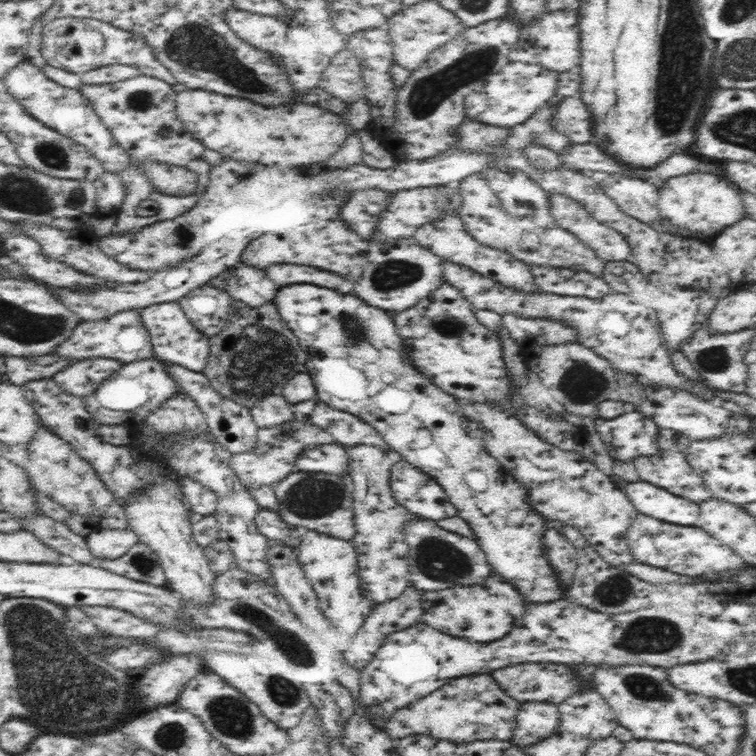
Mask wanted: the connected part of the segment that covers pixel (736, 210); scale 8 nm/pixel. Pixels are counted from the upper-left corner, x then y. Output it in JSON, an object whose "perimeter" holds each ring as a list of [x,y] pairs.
{"perimeter":[[[692,172],[673,180],[667,178],[657,192],[659,198],[656,202],[661,218],[690,233],[716,233],[725,230],[724,226],[730,226],[744,218],[744,204],[740,192],[716,174]]]}

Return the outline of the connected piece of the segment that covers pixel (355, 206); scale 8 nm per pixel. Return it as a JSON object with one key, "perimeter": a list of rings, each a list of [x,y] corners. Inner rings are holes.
{"perimeter":[[[379,189],[352,191],[350,200],[340,208],[340,219],[362,239],[371,240],[382,212],[390,200],[388,192]]]}

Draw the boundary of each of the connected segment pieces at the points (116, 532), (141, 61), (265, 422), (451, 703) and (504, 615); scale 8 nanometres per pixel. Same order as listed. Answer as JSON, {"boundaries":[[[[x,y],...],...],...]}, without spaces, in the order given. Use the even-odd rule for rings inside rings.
{"boundaries":[[[[96,529],[87,537],[88,549],[98,559],[115,559],[129,551],[137,540],[134,530],[128,529]]],[[[56,18],[42,25],[41,53],[50,66],[68,72],[85,73],[108,65],[135,66],[146,76],[164,79],[177,86],[173,74],[158,60],[150,45],[140,34],[119,29],[114,25],[93,18]]],[[[272,392],[260,396],[259,401],[252,406],[252,418],[258,426],[280,426],[286,420],[292,420],[292,403],[284,400],[280,394],[272,396]]],[[[488,674],[474,678],[456,678],[432,692],[428,698],[410,704],[394,712],[392,717],[383,723],[383,729],[389,738],[396,742],[403,736],[411,734],[428,734],[438,740],[464,743],[474,740],[510,740],[514,730],[514,716],[520,704],[506,696],[500,686]]],[[[493,572],[488,578],[492,578],[494,582],[482,582],[480,588],[474,588],[472,592],[466,590],[470,586],[453,586],[440,592],[426,592],[422,596],[422,610],[426,614],[422,622],[438,628],[444,634],[470,638],[474,642],[492,642],[504,638],[506,634],[510,634],[510,630],[514,630],[514,622],[522,618],[522,610],[526,610],[526,606],[522,606],[522,596],[518,590],[497,573]],[[486,586],[490,590],[486,590]]]]}

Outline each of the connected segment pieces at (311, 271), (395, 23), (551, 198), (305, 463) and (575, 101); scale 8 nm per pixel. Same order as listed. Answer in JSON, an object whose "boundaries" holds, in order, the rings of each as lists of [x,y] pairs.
{"boundaries":[[[[276,264],[270,266],[268,270],[270,280],[274,280],[280,286],[288,284],[316,284],[316,286],[326,286],[338,292],[352,292],[352,282],[346,282],[338,274],[326,270],[318,270],[312,266],[296,266],[296,264]]],[[[425,1],[403,8],[390,16],[385,27],[394,44],[395,62],[409,71],[413,71],[422,66],[424,60],[430,58],[433,50],[438,50],[442,45],[455,39],[467,25],[465,19],[458,19],[452,11],[446,10],[440,3]]],[[[550,193],[548,194],[548,206],[558,206],[556,212],[551,212],[551,216],[562,226],[562,229],[570,230],[576,238],[588,245],[598,256],[598,259],[606,263],[630,260],[632,251],[625,236],[596,221],[581,203],[573,200],[572,196]]],[[[338,443],[314,445],[310,448],[310,456],[302,454],[296,460],[296,468],[304,473],[323,473],[342,477],[349,473],[347,447],[340,448]]],[[[579,96],[564,97],[554,108],[551,125],[576,144],[593,140],[591,113]]]]}

